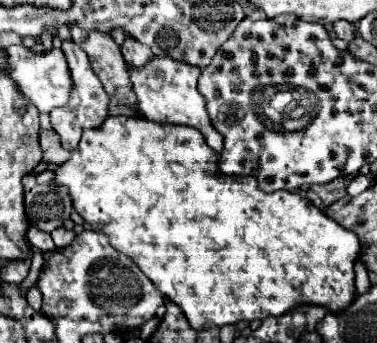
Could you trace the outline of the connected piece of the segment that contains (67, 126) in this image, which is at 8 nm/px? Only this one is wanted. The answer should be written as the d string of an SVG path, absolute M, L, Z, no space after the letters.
M62 42L62 52L64 52L68 68L72 72L72 94L70 94L70 100L66 102L66 106L60 106L60 108L56 108L56 110L50 112L50 118L52 118L52 128L60 136L62 148L72 150L72 148L78 146L82 130L86 130L86 128L98 128L108 118L110 98L104 92L102 82L98 80L98 76L92 72L88 56L84 54L84 50L80 46L76 46L74 42Z

